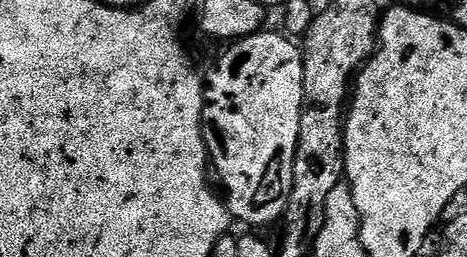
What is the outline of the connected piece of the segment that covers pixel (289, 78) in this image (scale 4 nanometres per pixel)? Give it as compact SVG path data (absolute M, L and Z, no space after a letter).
M261 30L244 39L229 43L220 61L206 76L202 134L208 147L211 167L224 183L228 214L233 221L253 224L260 230L263 224L281 219L288 205L294 182L294 154L298 146L298 130L304 113L304 53L299 43L279 31Z

